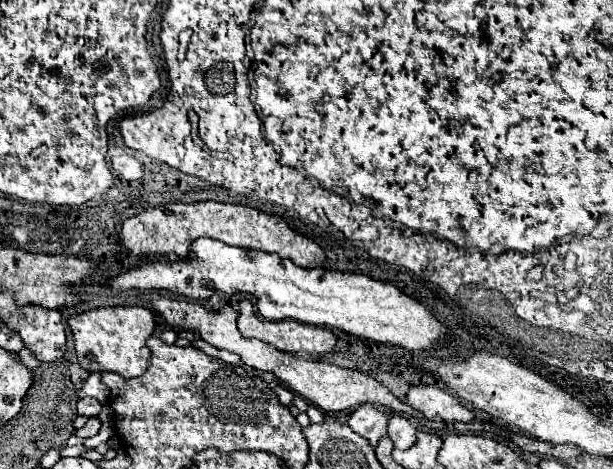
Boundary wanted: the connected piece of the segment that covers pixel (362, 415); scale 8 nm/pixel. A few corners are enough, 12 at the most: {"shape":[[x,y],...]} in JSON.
{"shape":[[358,406],[348,426],[372,446],[388,432],[390,414]]}

